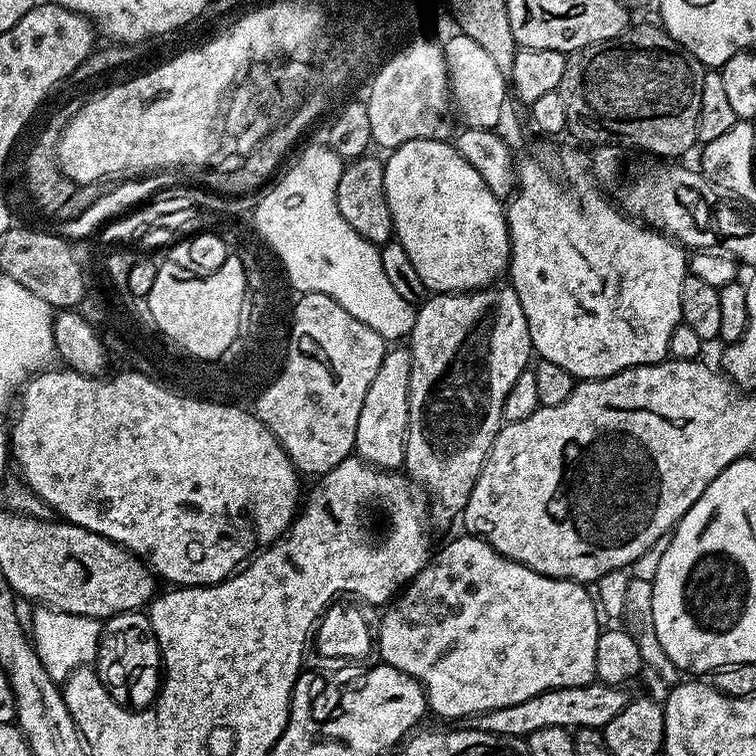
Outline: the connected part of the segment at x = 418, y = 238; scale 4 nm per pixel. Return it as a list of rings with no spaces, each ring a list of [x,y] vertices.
[[[415,140],[406,142],[402,146],[391,149],[384,160],[384,189],[386,190],[386,202],[390,206],[390,214],[394,222],[394,236],[400,241],[402,250],[410,254],[410,263],[413,264],[414,270],[418,270],[418,278],[428,287],[429,293],[443,294],[445,292],[479,292],[482,288],[491,288],[497,283],[496,280],[501,275],[507,273],[508,261],[512,259],[512,247],[510,246],[510,234],[508,233],[508,213],[501,197],[495,196],[482,182],[482,174],[458,154],[458,150],[449,143],[448,140]]]

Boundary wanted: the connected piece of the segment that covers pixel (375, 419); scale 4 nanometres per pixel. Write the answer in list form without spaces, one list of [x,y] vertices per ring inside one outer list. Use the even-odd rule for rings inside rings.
[[[392,346],[385,351],[382,366],[366,390],[362,411],[358,413],[355,455],[368,464],[385,470],[396,470],[404,463],[408,415],[410,414],[410,366],[412,354],[407,347]]]

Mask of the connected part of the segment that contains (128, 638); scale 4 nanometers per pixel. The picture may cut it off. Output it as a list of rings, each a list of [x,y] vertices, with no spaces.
[[[144,610],[119,612],[103,621],[94,668],[114,702],[133,710],[149,708],[162,683],[162,657],[151,615]]]

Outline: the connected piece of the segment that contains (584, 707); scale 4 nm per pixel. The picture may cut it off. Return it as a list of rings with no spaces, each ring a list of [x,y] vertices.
[[[593,682],[586,686],[566,686],[546,690],[542,694],[534,694],[534,698],[526,698],[526,702],[514,702],[514,706],[502,706],[498,710],[481,712],[471,717],[471,727],[479,732],[489,732],[495,736],[519,736],[526,738],[536,730],[546,727],[562,727],[569,730],[578,728],[598,728],[603,730],[610,722],[622,714],[628,705],[630,696],[623,687],[615,684]]]

